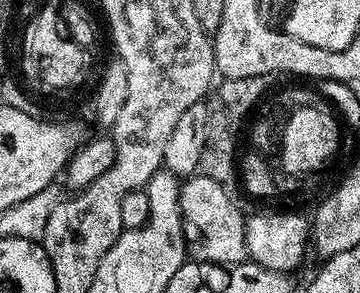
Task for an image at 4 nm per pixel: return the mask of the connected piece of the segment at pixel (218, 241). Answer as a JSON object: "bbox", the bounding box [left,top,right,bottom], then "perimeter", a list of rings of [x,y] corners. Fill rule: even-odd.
{"bbox":[180,175,249,265],"perimeter":[[[193,175],[180,186],[180,210],[182,231],[189,258],[209,261],[215,265],[237,265],[249,260],[246,247],[246,213],[236,206],[237,202],[214,179]]]}

